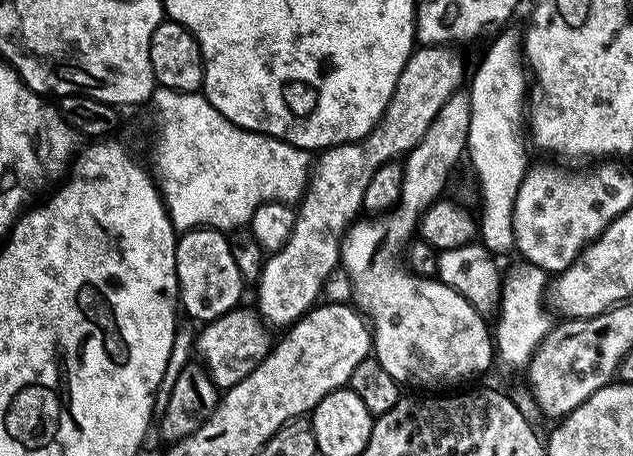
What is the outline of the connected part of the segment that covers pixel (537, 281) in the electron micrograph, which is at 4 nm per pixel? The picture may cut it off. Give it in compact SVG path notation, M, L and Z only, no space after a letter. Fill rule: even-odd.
M517 259L508 269L504 270L502 276L502 294L499 300L497 327L493 329L493 345L496 356L502 366L507 367L507 357L523 357L525 367L531 361L537 347L544 341L545 335L553 327L553 320L545 313L542 305L545 305L546 292L549 288L549 275L541 267L531 264L528 261Z

